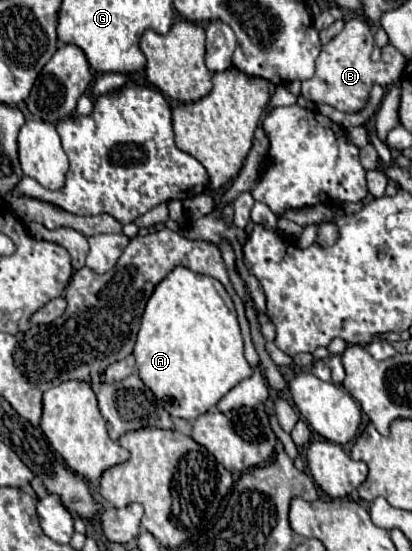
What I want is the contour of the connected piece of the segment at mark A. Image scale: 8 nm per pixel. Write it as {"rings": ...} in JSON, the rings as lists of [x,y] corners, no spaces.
{"rings":[[[176,267],[162,283],[158,283],[152,297],[148,299],[138,339],[134,345],[134,357],[140,379],[150,387],[150,391],[164,405],[170,417],[180,419],[196,419],[204,415],[234,385],[252,375],[252,367],[244,357],[244,343],[230,295],[216,279],[198,275],[186,267]]]}

